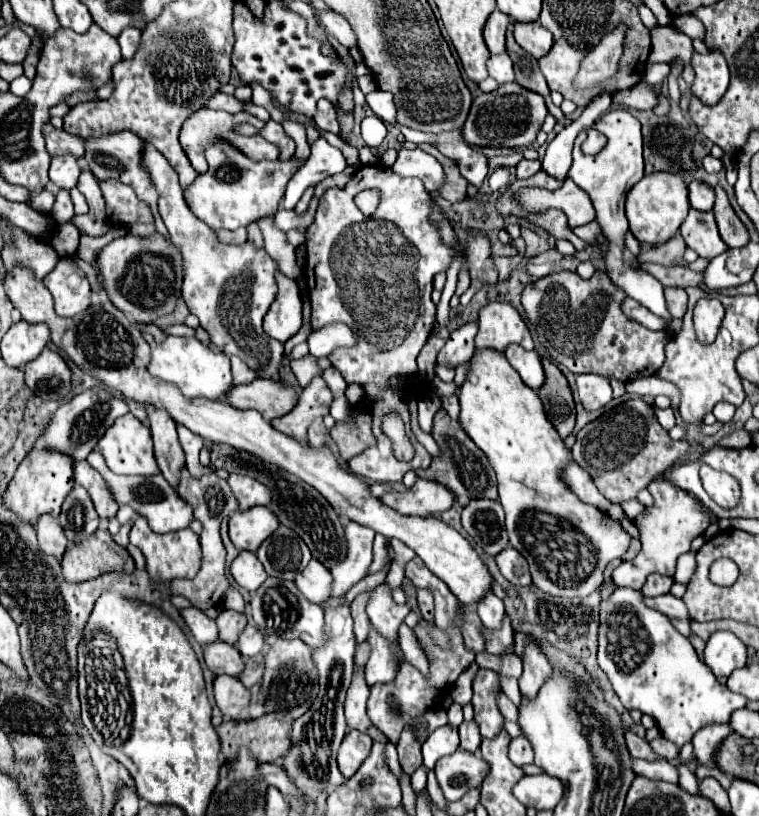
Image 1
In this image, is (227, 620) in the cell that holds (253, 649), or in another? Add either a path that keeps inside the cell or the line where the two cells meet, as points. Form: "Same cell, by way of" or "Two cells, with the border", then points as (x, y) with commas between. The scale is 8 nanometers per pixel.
Two cells, with the border (235, 645), (238, 642), (238, 639), (241, 637), (241, 634), (244, 632), (244, 629), (247, 627), (247, 624), (249, 622)

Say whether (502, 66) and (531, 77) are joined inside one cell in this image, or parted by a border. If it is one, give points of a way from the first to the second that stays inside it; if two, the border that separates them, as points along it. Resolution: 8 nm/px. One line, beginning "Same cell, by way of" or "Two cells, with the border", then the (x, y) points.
Two cells, with the border (505, 52), (510, 56), (510, 59), (513, 61), (515, 71), (515, 82)

